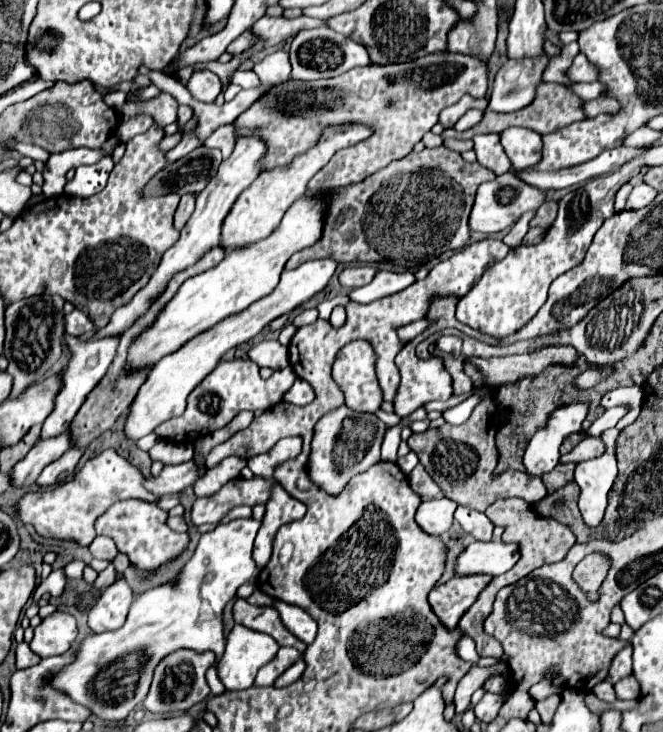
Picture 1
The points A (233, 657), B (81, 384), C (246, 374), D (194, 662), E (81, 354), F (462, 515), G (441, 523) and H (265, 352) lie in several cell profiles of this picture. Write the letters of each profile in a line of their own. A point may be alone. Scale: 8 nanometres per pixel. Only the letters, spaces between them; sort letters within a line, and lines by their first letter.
A
B E
C
D
F
G
H

